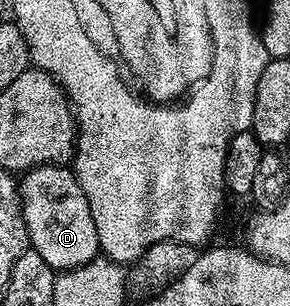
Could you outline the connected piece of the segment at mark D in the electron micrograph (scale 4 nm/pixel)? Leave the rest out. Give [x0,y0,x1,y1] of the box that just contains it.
[18,164,100,272]

